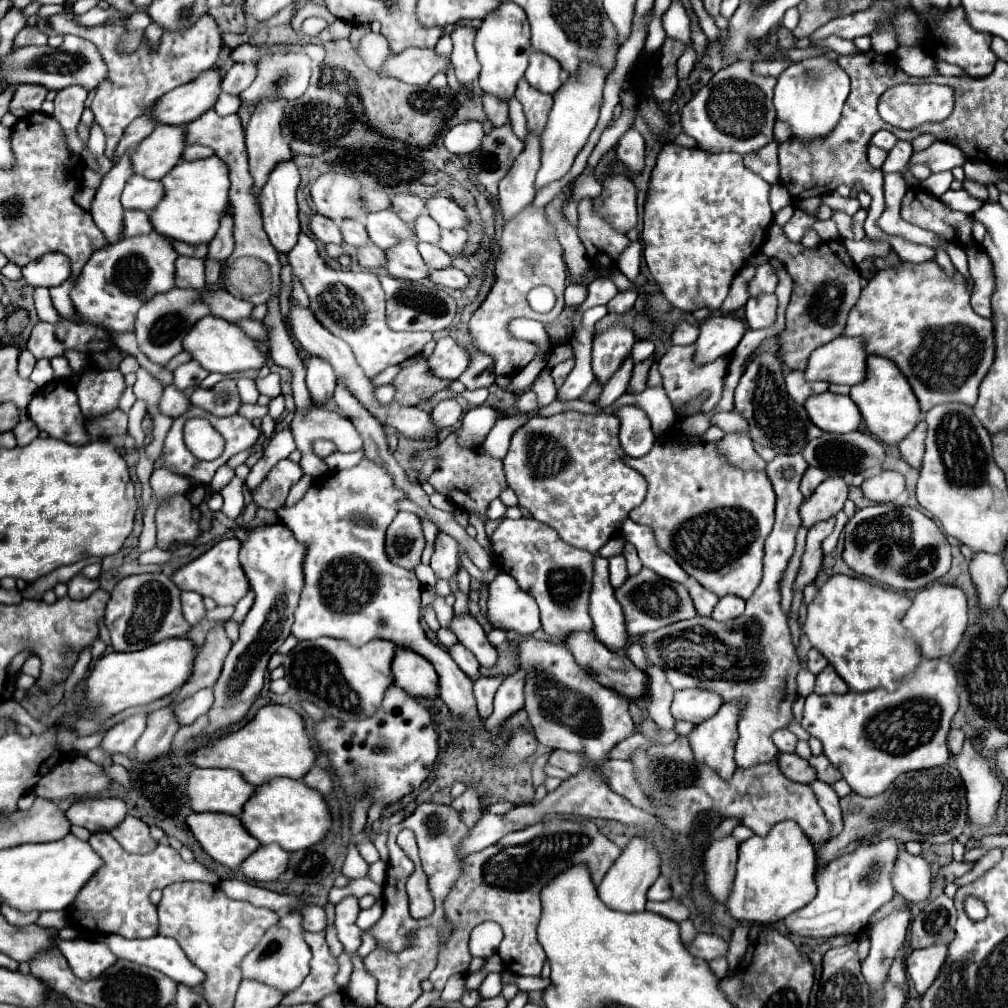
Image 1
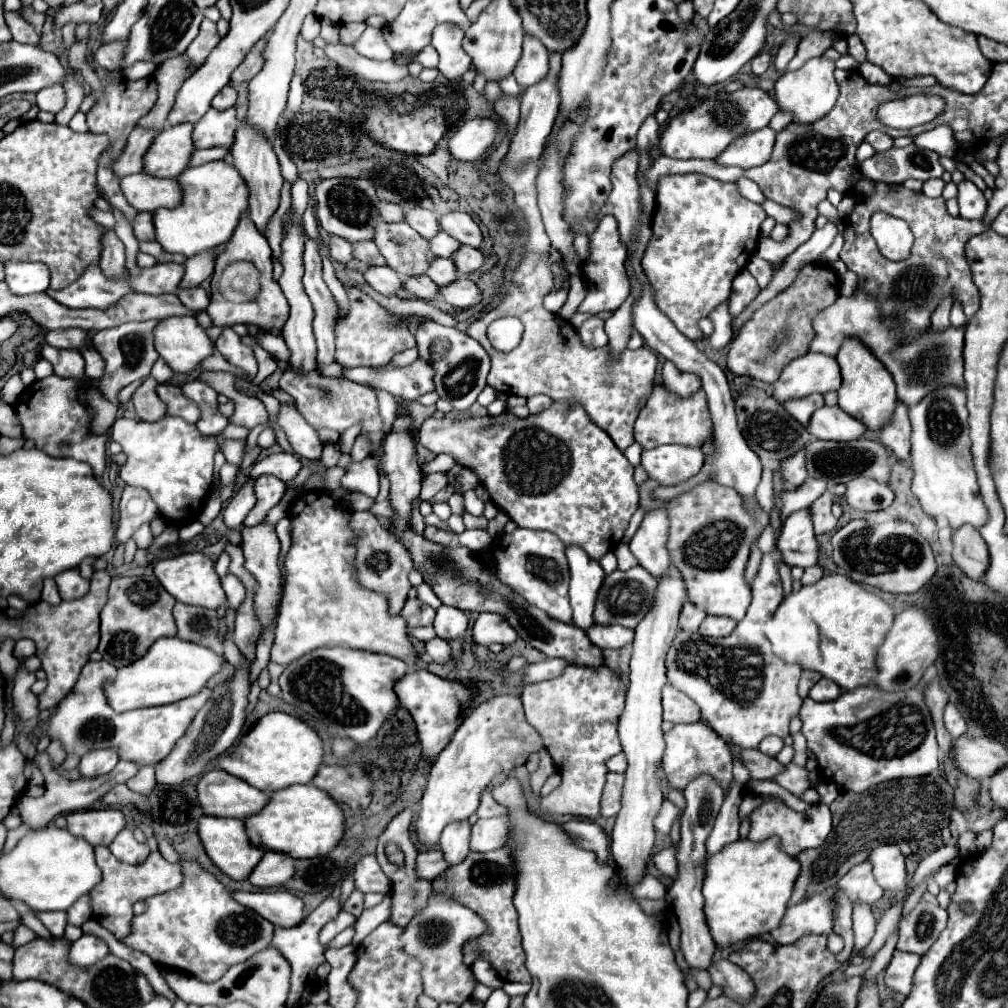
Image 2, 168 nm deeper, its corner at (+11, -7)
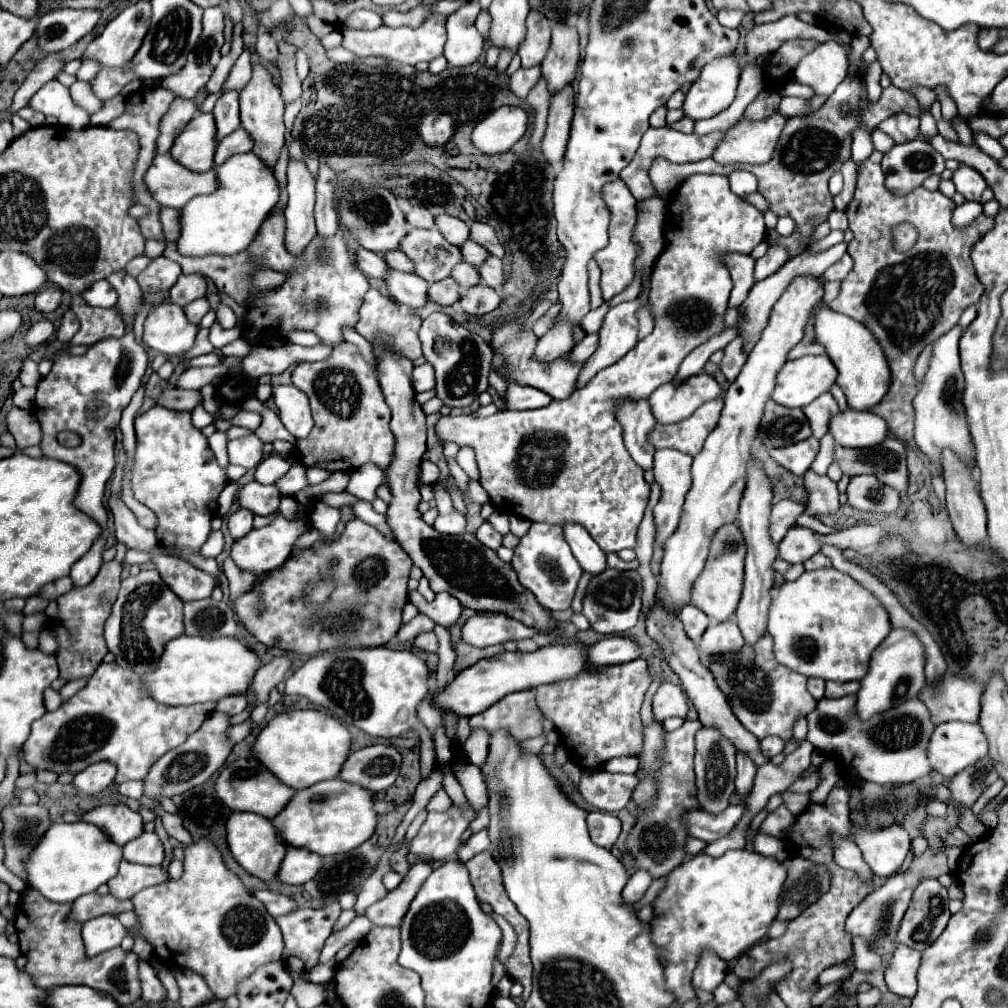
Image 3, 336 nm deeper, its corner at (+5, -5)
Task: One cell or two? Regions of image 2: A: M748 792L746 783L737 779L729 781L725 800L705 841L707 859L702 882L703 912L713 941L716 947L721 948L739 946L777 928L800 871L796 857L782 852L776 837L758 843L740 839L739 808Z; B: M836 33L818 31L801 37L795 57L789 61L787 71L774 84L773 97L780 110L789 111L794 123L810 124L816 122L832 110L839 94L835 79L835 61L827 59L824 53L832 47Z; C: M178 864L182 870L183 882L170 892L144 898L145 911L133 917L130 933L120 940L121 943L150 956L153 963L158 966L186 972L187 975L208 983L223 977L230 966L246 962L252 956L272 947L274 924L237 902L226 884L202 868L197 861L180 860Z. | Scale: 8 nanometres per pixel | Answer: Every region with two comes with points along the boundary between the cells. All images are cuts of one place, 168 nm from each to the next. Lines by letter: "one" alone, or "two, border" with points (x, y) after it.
A: two, border (739, 839), (723, 847), (707, 855)
B: two, border (823, 55), (807, 59), (794, 70), (787, 70)
C: one

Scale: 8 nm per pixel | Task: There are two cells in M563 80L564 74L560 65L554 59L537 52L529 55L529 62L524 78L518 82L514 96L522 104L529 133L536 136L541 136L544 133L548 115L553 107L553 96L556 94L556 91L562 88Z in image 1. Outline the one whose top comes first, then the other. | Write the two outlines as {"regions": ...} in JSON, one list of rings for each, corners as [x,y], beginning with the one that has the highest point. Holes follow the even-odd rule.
{"regions":[[[[533,52],[529,55],[524,78],[537,91],[554,96],[556,91],[562,88],[564,74],[554,59],[548,58],[548,55]]],[[[522,78],[517,84],[514,98],[522,104],[529,133],[541,136],[553,107],[553,95],[537,91],[526,78]]]]}

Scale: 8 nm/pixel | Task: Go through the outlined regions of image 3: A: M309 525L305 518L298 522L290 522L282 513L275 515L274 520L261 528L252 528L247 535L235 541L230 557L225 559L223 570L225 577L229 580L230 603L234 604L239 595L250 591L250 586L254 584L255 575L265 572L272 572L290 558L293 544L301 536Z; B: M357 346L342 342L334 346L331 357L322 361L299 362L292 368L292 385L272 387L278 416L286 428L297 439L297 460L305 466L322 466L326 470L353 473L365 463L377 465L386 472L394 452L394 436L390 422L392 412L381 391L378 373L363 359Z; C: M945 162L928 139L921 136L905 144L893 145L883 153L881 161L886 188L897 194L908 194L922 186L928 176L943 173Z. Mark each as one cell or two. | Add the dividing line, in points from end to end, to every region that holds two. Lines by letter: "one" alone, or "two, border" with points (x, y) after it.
A: two, border (230, 556), (241, 568), (255, 574)
B: two, border (292, 385), (296, 385), (307, 397), (313, 418), (313, 425), (308, 434), (297, 439)
C: one

